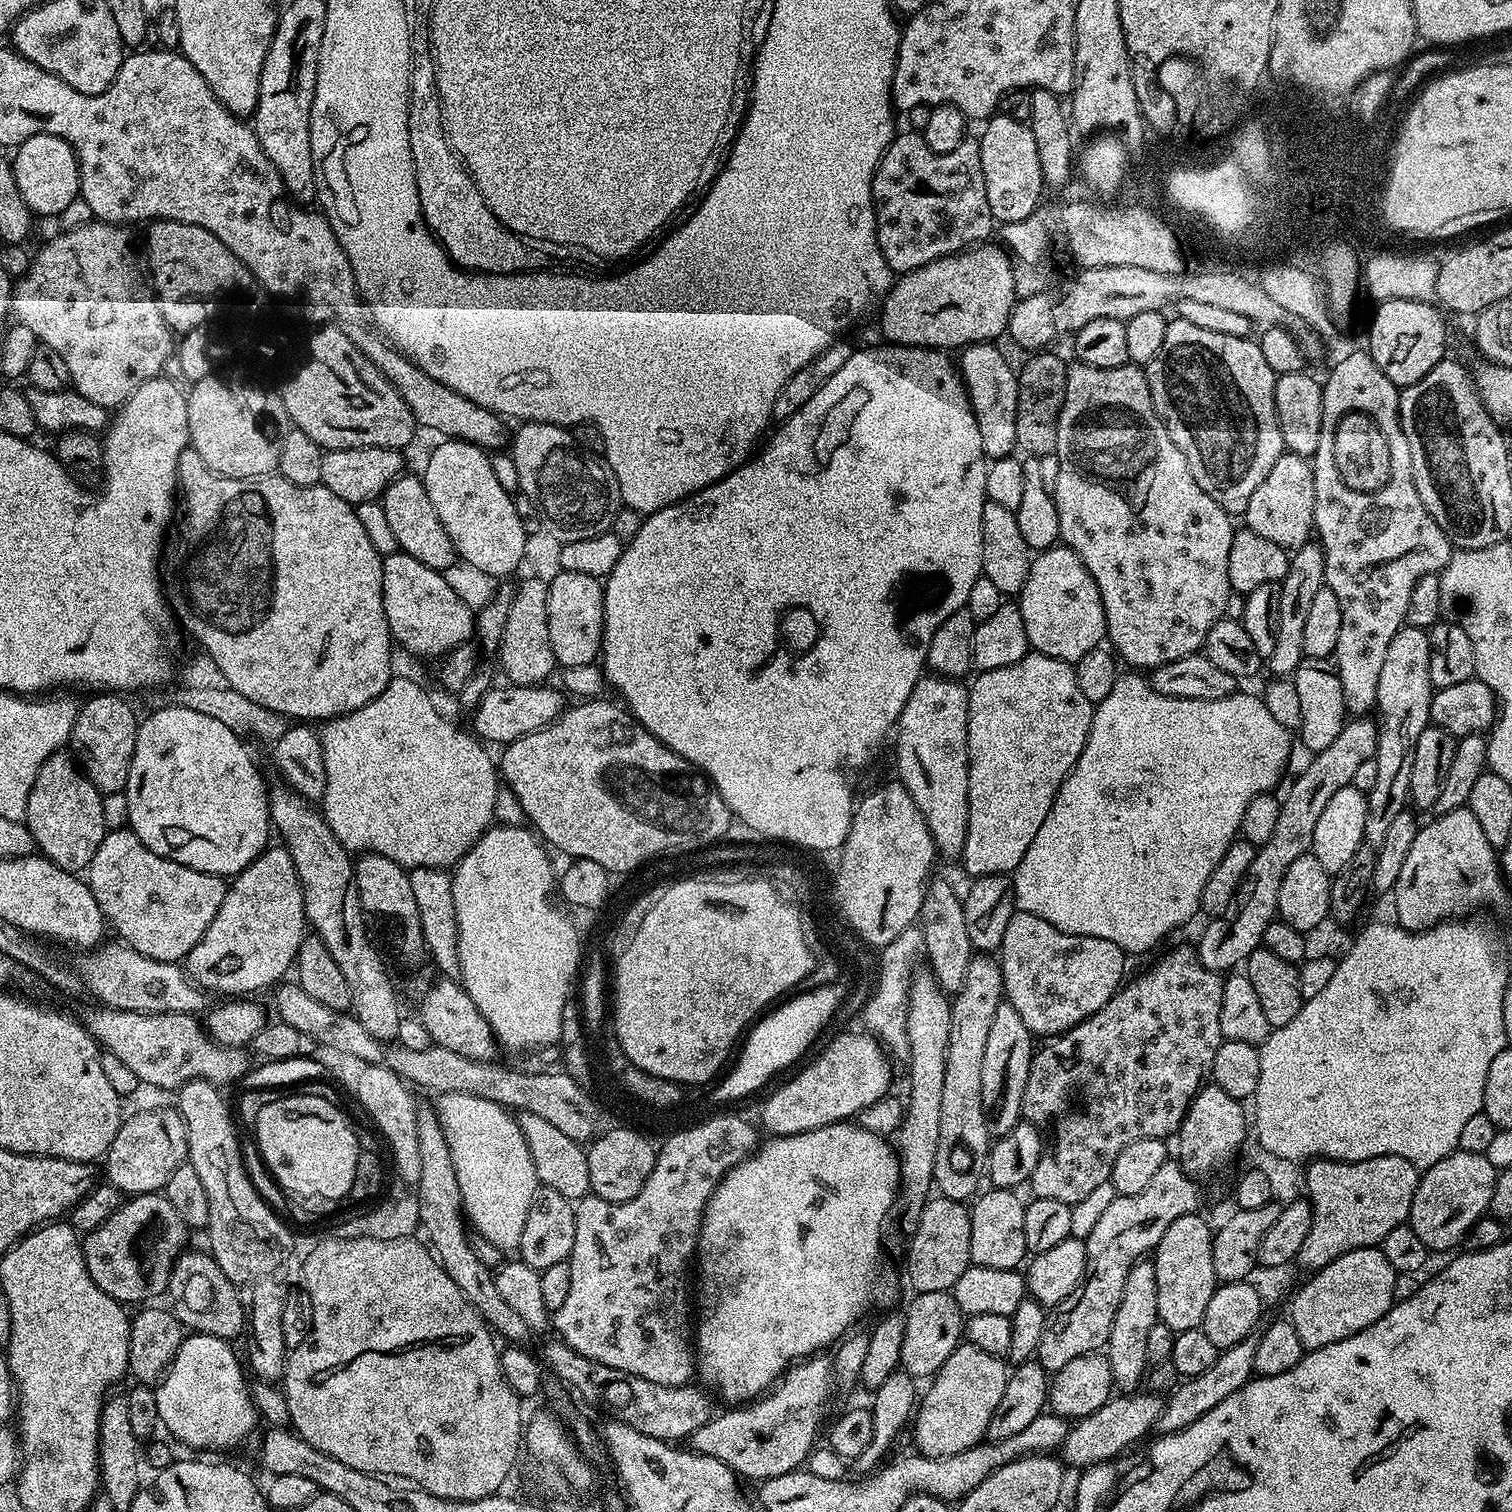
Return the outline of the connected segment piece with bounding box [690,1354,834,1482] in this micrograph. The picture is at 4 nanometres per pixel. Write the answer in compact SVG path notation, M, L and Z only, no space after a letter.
M817 1354L793 1363L771 1389L759 1398L743 1406L731 1407L728 1410L730 1412L724 1412L721 1416L720 1413L713 1415L712 1419L694 1430L690 1438L691 1451L718 1458L718 1462L726 1462L726 1466L730 1466L732 1472L745 1481L748 1479L763 1482L797 1471L807 1461L808 1453L817 1443L816 1435L820 1432L820 1423L828 1412L828 1399L834 1396L834 1364L829 1357L828 1361L824 1356L827 1355Z

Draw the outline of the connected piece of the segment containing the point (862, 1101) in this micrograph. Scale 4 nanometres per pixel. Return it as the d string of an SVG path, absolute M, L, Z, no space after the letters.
M867 1031L836 1036L797 1076L792 1076L760 1108L760 1120L772 1136L793 1136L827 1124L851 1121L859 1112L889 1095L893 1061Z

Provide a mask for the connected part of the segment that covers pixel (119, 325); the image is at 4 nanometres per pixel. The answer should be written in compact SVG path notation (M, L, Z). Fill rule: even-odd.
M91 223L84 224L81 228L72 228L69 232L64 232L61 236L54 237L49 244L44 244L37 250L36 257L33 258L32 265L28 268L28 273L21 280L17 279L15 281L10 312L19 324L30 326L30 330L34 330L37 341L43 347L54 350L54 354L62 357L62 362L66 362L66 370L70 370L70 384L75 392L82 394L82 398L90 398L90 402L94 402L98 406L116 410L119 409L125 400L129 400L147 380L155 380L163 373L160 371L163 370L164 363L167 360L169 363L174 356L174 333L168 327L168 323L162 318L159 304L156 303L146 287L146 280L142 275L141 265L140 268L136 265L136 256L132 253L132 244L128 241L127 234L124 233L127 231L123 227L114 224Z

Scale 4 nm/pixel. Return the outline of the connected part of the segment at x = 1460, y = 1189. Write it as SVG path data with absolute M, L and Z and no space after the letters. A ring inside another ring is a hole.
M1459 1150L1452 1152L1446 1158L1442 1158L1442 1162L1423 1169L1418 1186L1414 1190L1414 1202L1410 1206L1407 1223L1412 1225L1414 1234L1418 1234L1418 1238L1422 1238L1422 1242L1433 1253L1448 1251L1451 1253L1456 1250L1451 1248L1465 1243L1472 1227L1486 1215L1496 1189L1497 1175L1498 1169L1491 1164L1485 1153L1470 1154Z

